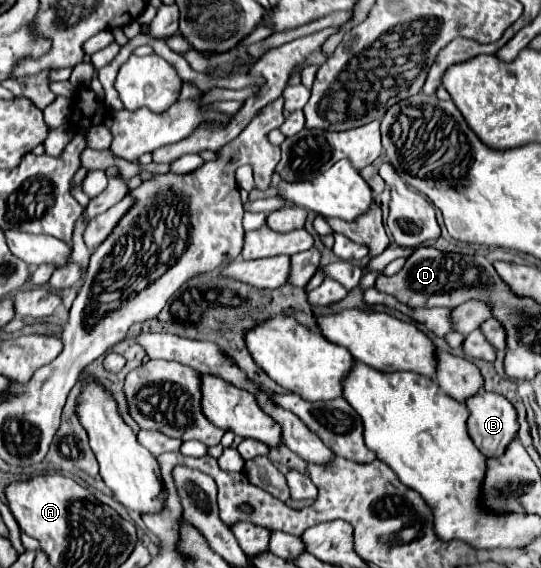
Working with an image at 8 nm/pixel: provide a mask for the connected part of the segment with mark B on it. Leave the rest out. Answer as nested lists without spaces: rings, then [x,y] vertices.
[[[480,391],[466,405],[470,411],[468,433],[474,445],[486,457],[502,457],[510,441],[518,437],[514,405],[506,397],[488,391]]]

